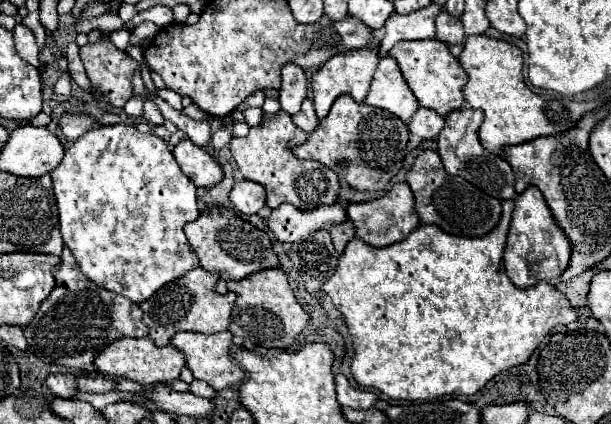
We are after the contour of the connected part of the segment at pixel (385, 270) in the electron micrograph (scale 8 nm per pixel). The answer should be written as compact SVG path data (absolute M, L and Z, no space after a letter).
M502 201L500 223L494 227L494 231L490 231L488 235L484 235L480 239L448 235L448 233L440 231L440 227L436 227L436 225L420 225L412 231L412 235L408 235L408 239L404 239L396 245L382 247L382 249L368 247L368 243L364 243L362 239L356 239L356 237L348 243L348 247L344 249L344 253L338 259L338 267L336 267L334 275L322 285L322 289L332 297L334 305L344 315L346 325L352 333L352 341L354 341L354 349L356 349L354 359L352 359L352 375L362 387L374 387L374 389L380 389L382 393L386 393L390 399L406 399L406 401L438 399L442 395L474 395L498 373L514 367L514 365L526 363L530 359L532 351L540 345L540 341L550 333L552 327L556 327L560 323L576 321L576 317L578 317L576 309L570 305L568 297L564 293L560 293L554 285L542 281L534 287L520 289L508 279L504 263L502 263L502 253L506 247L506 233L510 227L512 209L514 209L514 201Z

